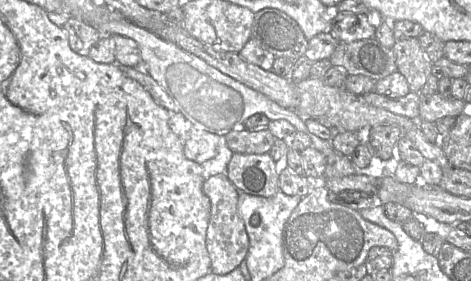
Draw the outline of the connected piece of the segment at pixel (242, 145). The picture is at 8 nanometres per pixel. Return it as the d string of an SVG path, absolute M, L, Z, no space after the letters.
M268 128L233 130L224 136L225 144L233 153L269 153L276 138Z

